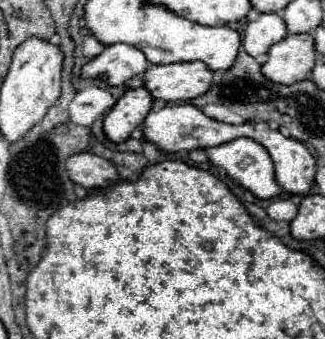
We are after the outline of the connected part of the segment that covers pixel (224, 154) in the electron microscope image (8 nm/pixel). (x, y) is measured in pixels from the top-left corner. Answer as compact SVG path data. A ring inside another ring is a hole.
M238 137L234 141L224 143L224 145L206 149L206 155L216 167L222 167L232 179L240 181L258 199L272 199L272 197L278 197L282 193L280 185L274 179L274 163L272 163L268 151L258 141L254 141L250 137Z

